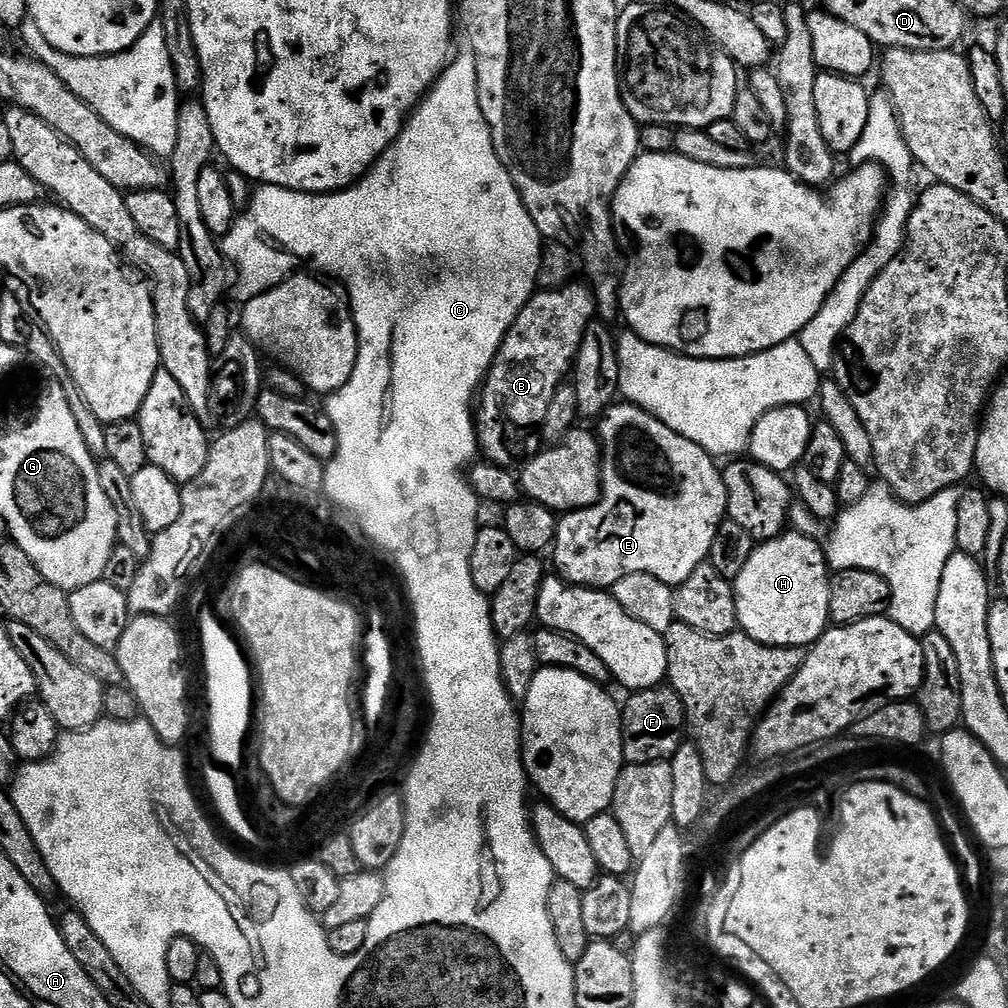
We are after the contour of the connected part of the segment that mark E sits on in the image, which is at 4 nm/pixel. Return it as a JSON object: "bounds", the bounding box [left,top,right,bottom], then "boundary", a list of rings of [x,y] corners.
{"bounds":[556,402,728,590],"boundary":[[[617,402],[599,417],[600,501],[594,506],[559,517],[556,526],[556,568],[561,580],[573,586],[610,590],[622,578],[637,572],[650,574],[673,586],[686,582],[700,564],[707,561],[714,534],[726,518],[728,495],[724,473],[702,446],[682,438],[670,426],[642,410],[637,404]]]}

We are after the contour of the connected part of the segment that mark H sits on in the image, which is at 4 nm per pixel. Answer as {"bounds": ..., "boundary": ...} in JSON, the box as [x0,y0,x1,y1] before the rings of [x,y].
{"bounds":[734,530,830,648],"boundary":[[[788,530],[772,540],[757,543],[750,554],[750,562],[734,582],[739,631],[759,644],[775,648],[803,648],[816,643],[830,627],[830,569],[825,549],[800,530]]]}

